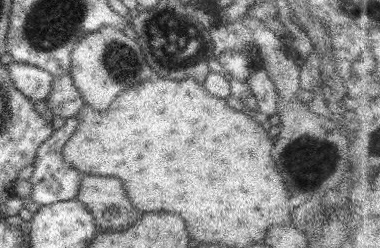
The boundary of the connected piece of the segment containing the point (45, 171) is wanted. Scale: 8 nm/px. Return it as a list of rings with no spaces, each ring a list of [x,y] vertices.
[[[67,118],[63,126],[54,130],[37,148],[31,165],[33,171],[27,179],[30,183],[31,201],[39,206],[48,206],[52,203],[74,200],[79,188],[80,174],[63,162],[61,147],[77,126],[77,118]]]

